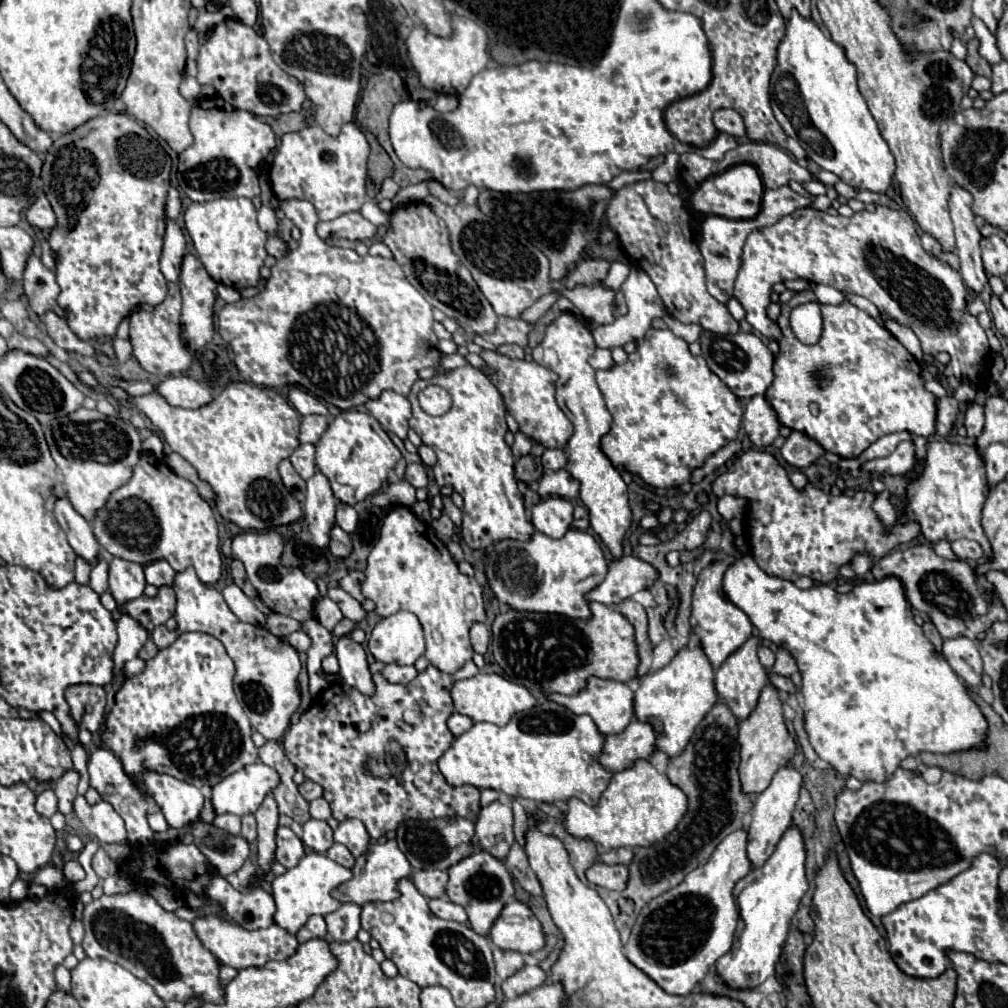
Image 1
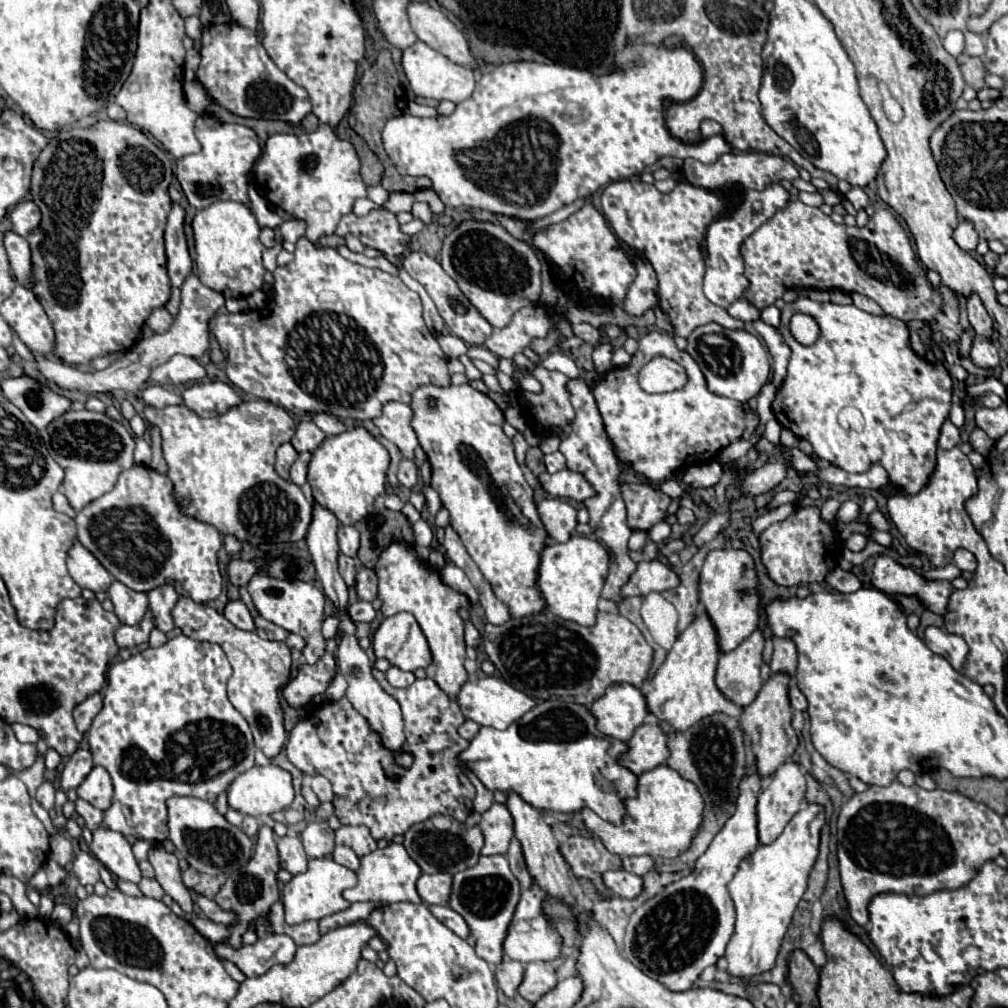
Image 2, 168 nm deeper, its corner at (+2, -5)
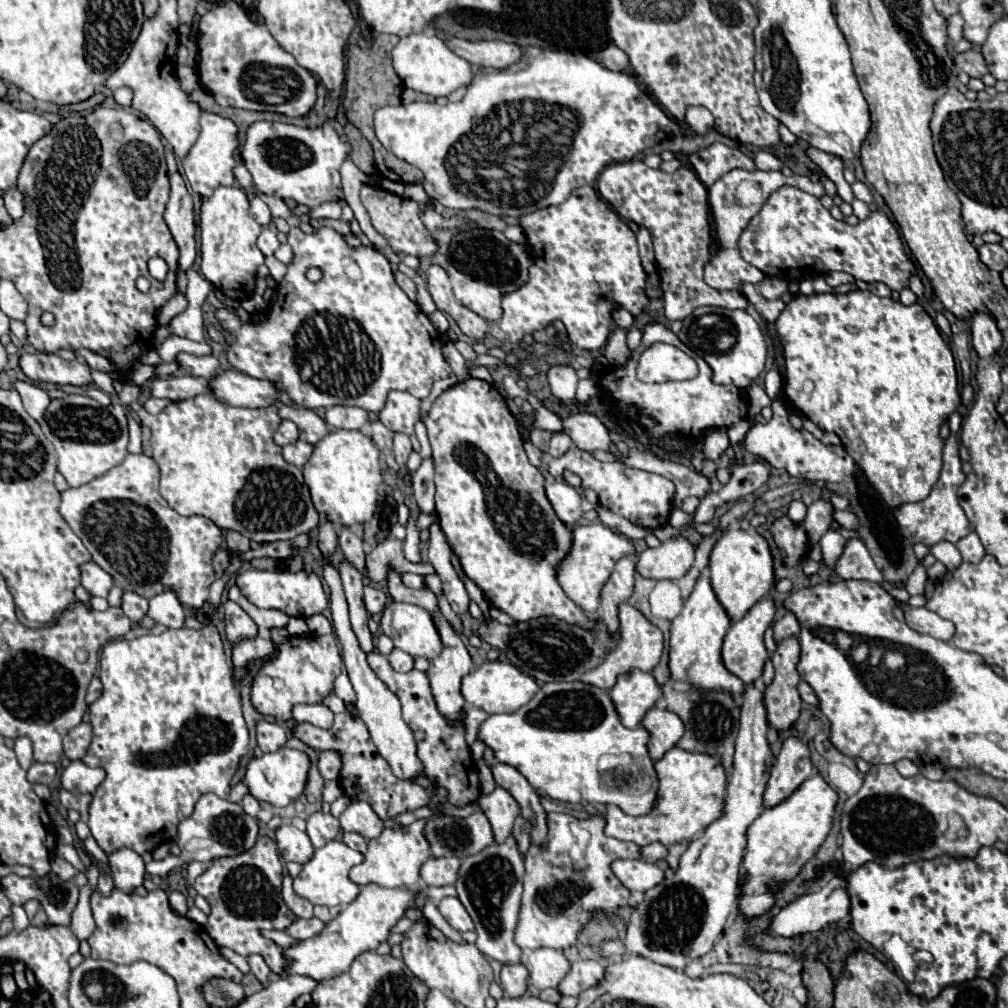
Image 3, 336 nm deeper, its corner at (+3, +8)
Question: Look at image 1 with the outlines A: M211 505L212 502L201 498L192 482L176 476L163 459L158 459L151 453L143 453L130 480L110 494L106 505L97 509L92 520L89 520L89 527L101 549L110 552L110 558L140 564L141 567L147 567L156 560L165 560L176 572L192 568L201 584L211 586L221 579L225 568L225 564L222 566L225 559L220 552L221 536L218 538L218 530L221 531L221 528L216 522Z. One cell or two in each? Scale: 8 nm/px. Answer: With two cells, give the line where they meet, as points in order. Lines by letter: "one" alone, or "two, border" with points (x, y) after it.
A: one

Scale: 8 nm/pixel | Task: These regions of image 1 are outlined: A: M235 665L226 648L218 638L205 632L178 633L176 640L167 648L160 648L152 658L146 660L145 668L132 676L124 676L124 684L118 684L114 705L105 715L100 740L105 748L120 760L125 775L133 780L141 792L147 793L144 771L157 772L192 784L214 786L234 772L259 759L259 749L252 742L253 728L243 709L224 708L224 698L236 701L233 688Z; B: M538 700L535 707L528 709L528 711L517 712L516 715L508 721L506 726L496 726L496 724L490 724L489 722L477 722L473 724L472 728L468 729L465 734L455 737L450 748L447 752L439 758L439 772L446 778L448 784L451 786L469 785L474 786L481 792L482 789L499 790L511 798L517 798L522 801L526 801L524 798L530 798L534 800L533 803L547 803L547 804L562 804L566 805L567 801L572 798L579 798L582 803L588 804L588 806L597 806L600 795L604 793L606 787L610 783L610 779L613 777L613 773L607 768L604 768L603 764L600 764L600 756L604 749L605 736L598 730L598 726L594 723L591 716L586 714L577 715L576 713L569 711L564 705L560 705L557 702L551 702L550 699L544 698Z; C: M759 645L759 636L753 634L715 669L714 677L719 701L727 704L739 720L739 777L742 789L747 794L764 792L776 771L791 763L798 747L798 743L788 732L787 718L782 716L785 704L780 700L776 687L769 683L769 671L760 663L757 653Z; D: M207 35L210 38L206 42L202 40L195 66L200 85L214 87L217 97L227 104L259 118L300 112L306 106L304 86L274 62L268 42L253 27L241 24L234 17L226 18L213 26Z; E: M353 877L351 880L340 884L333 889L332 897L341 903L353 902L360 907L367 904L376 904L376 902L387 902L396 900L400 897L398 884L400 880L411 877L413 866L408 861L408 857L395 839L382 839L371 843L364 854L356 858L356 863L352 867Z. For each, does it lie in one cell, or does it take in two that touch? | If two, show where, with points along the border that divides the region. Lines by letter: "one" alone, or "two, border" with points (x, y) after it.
A: one
B: one
C: two, border (768, 682), (761, 690), (751, 712), (739, 721)
D: one
E: one

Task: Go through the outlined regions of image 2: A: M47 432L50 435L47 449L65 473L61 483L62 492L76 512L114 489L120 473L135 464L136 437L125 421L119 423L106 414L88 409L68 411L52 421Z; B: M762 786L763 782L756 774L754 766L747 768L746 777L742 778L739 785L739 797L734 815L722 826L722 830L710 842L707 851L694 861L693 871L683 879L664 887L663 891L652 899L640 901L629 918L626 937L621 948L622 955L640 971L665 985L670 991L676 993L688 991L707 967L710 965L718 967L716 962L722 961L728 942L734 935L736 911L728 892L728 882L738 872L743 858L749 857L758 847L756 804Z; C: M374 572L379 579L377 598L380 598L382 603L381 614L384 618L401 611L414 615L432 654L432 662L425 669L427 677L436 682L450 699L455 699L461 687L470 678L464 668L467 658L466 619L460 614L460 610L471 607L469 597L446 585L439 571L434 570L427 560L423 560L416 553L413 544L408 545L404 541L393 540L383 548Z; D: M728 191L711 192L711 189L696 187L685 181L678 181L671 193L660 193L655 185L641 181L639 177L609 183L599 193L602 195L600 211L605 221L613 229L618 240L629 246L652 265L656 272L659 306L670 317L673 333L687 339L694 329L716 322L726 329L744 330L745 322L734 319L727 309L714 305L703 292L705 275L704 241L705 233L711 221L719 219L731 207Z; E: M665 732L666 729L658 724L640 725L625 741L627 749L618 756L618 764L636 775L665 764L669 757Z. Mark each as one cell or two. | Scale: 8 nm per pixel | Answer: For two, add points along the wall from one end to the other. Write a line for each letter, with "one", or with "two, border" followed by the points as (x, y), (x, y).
A: one
B: one
C: one
D: one
E: one

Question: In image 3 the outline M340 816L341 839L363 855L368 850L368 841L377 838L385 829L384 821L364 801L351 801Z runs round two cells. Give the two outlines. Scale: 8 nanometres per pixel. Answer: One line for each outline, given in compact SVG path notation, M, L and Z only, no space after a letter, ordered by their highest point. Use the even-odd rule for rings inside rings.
M351 801L340 816L342 832L357 832L368 841L377 838L385 829L384 821L364 801Z
M341 832L341 839L349 848L362 852L363 855L368 850L368 840L361 834L357 834L357 832Z

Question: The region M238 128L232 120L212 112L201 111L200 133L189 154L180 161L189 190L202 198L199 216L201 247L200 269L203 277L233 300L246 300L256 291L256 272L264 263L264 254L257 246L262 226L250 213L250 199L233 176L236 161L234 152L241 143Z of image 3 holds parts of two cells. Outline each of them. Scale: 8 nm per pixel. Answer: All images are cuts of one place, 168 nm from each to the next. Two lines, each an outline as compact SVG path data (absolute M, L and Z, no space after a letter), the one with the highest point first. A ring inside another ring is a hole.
M201 111L199 137L189 154L180 161L180 170L191 192L198 193L204 199L209 198L219 186L237 184L233 176L233 168L236 165L233 153L241 145L237 131L238 128L232 120L212 112Z
M238 184L219 186L202 202L199 216L200 272L225 296L233 300L246 300L256 291L255 274L258 266L264 263L264 254L257 246L262 226L251 216L249 194Z

